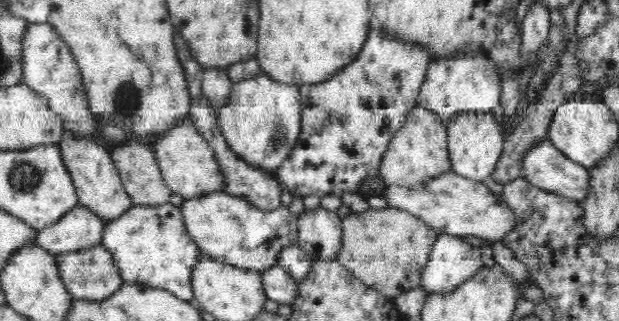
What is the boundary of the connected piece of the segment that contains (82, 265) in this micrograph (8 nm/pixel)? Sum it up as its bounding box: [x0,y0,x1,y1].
[55,244,124,301]

